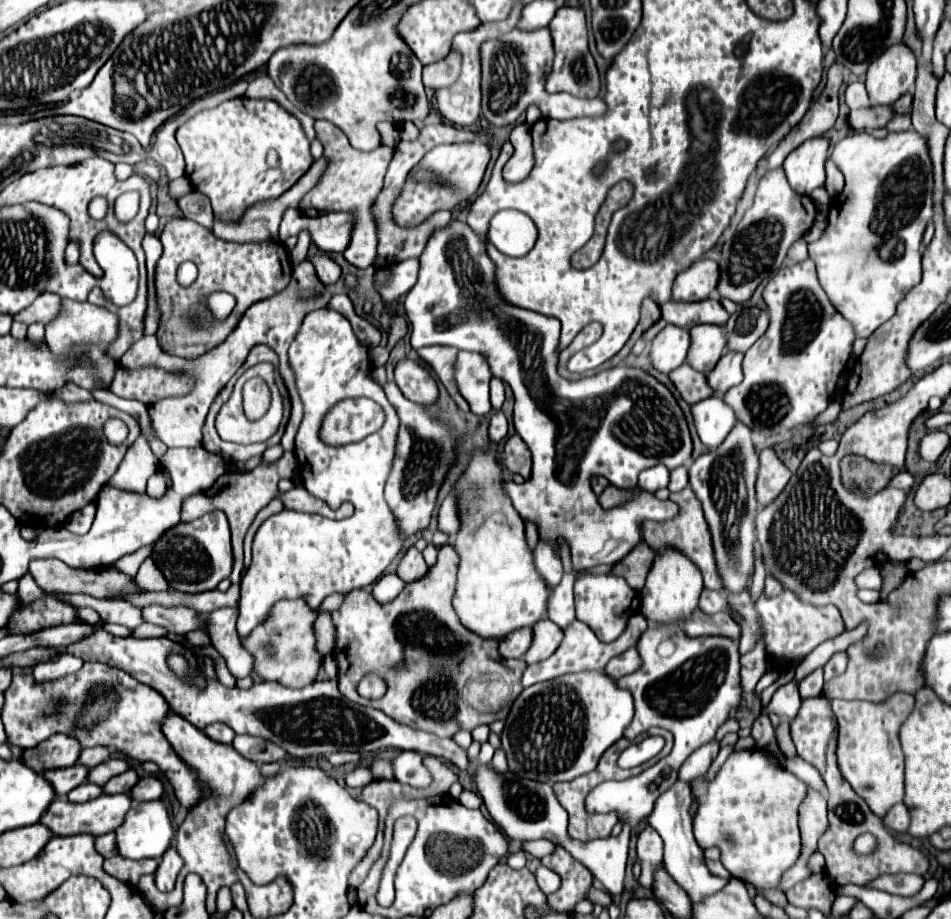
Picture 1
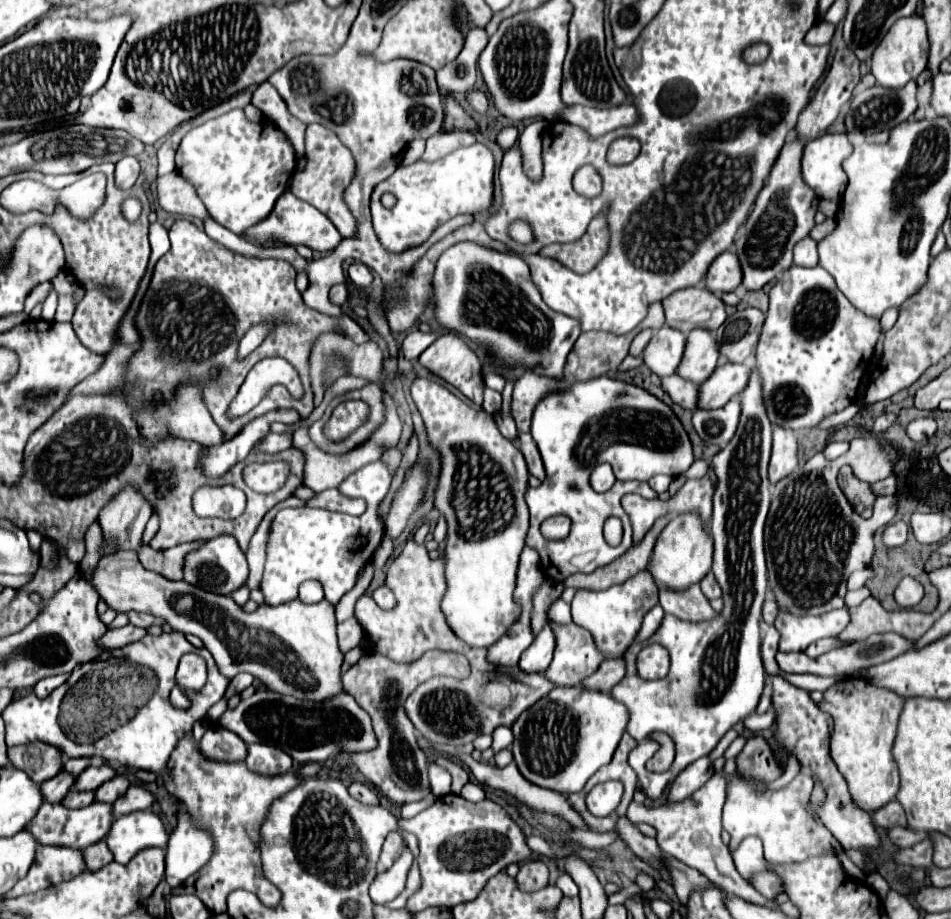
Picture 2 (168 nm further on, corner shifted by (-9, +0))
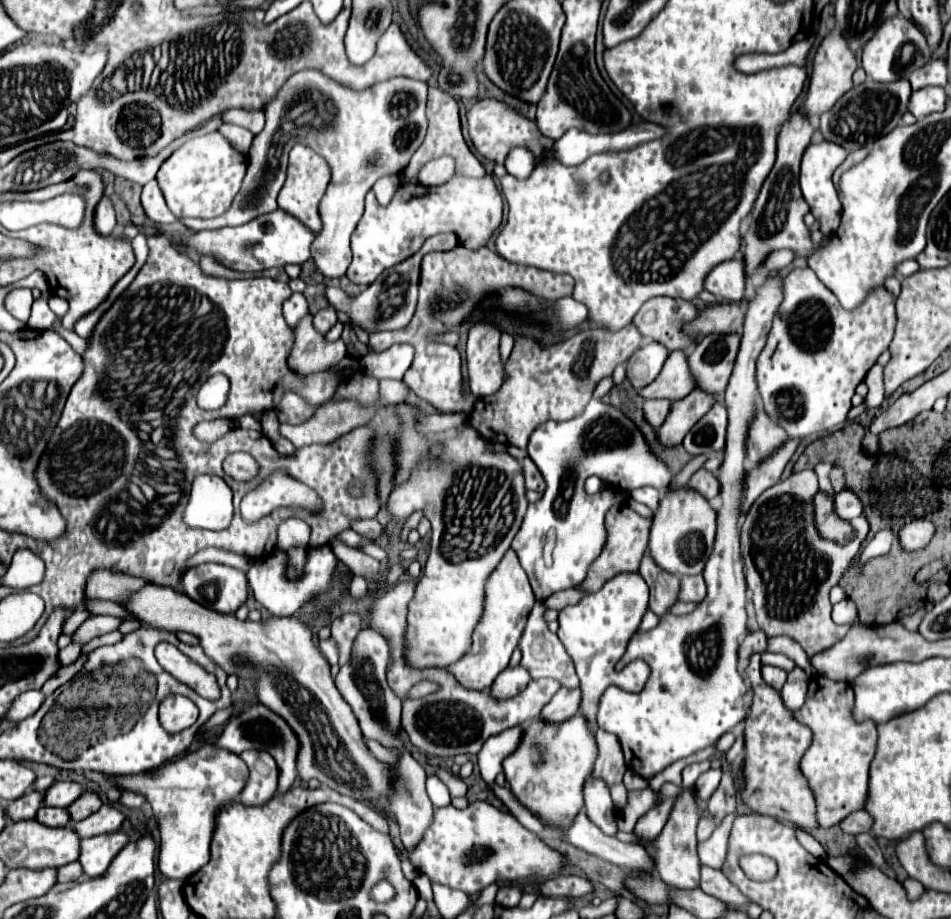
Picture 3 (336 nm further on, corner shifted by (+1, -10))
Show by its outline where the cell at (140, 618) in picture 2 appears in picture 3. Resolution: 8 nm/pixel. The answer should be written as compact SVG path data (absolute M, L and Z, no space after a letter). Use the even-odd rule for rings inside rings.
M90 615L90 619L86 619L72 635L74 643L88 643L94 637L100 637L104 633L116 631L118 625L122 623L122 619L118 617L110 617L110 615Z

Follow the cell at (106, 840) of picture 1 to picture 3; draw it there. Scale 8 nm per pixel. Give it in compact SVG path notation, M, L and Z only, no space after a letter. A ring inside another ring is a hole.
M74 861L70 865L64 865L58 869L58 883L64 883L64 881L74 881L74 879L80 879L84 873L80 869L80 863Z

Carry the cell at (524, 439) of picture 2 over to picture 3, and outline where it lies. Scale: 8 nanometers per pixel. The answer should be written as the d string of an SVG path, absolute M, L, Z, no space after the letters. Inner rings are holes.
M526 457L522 461L522 467L524 467L524 479L526 479L526 487L528 489L534 489L534 491L544 491L546 489L546 483L542 479L542 473L538 471L538 467L534 465L534 461L530 457Z

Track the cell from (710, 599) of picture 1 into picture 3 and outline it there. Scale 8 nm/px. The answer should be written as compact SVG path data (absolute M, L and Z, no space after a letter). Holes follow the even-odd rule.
M682 575L680 577L678 601L700 603L704 597L706 597L706 583L702 575Z

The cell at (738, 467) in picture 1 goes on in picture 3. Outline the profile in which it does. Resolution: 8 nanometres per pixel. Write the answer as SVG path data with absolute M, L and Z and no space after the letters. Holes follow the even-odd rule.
M768 277L762 287L756 289L748 301L744 333L740 339L740 351L736 365L726 387L728 407L728 437L724 463L718 471L722 483L722 509L718 511L718 533L714 551L704 567L704 579L708 595L688 615L664 615L658 627L650 631L636 631L626 647L626 655L618 661L616 671L622 671L628 663L642 659L650 667L650 677L640 693L622 691L610 685L600 697L598 727L614 733L620 739L624 759L628 767L650 779L670 763L696 753L708 745L714 745L722 733L732 729L746 717L744 711L744 677L738 675L738 635L748 633L746 615L746 579L740 557L740 529L738 513L742 499L744 479L744 441L746 427L754 417L754 401L758 399L756 387L756 359L766 345L772 319L782 303L784 279ZM686 705L686 707L684 707ZM670 751L676 751L672 757Z

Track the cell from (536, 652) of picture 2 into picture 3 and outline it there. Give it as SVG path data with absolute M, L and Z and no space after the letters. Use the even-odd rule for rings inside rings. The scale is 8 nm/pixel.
M514 667L514 669L506 669L502 671L502 675L498 675L498 679L494 679L492 687L490 687L490 695L496 701L504 701L504 699L512 699L518 693L522 693L526 689L530 681L530 673L524 671L524 667Z

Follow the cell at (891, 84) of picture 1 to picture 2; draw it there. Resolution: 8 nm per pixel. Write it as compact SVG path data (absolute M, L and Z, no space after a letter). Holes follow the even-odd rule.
M912 15L902 21L896 21L892 29L888 31L888 37L880 43L880 49L872 55L872 75L876 77L876 83L886 89L902 89L908 81L918 79L918 75L926 69L928 63L928 35L926 35L926 23L924 19Z

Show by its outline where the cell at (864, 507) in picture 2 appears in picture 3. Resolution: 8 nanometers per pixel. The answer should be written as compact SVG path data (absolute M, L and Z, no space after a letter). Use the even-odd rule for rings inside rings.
M816 493L814 497L814 525L822 539L834 541L838 545L844 545L854 537L850 523L834 515L832 497L828 497L826 493Z

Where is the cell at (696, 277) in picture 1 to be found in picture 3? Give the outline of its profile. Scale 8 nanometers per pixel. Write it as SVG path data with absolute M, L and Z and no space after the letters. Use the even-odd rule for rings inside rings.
M738 257L716 265L706 277L704 287L716 297L722 297L724 301L742 301L746 287L744 259Z

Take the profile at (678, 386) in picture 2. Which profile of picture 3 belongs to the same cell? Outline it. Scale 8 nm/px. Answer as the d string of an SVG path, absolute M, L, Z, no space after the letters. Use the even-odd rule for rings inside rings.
M646 399L644 401L644 419L652 425L658 427L660 423L664 423L668 411L670 411L670 401L664 399Z

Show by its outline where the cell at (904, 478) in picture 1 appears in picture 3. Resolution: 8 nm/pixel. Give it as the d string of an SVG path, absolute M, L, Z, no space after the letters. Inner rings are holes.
M848 489L834 495L834 509L836 509L836 515L840 515L840 519L846 519L846 521L862 515L862 503L858 503L858 497Z

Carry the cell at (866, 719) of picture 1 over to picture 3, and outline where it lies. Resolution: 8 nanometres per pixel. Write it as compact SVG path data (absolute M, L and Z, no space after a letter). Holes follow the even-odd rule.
M822 675L810 677L806 701L798 711L792 711L794 719L812 731L812 743L800 759L800 771L814 793L816 815L820 827L838 825L850 811L864 809L868 791L868 769L876 753L876 723L856 723L852 719L854 693L844 681L832 681Z

